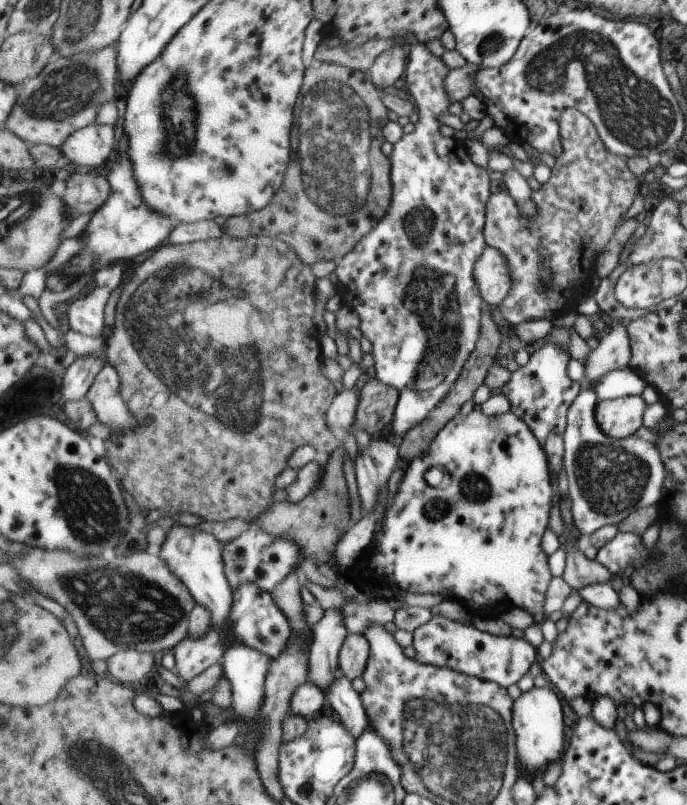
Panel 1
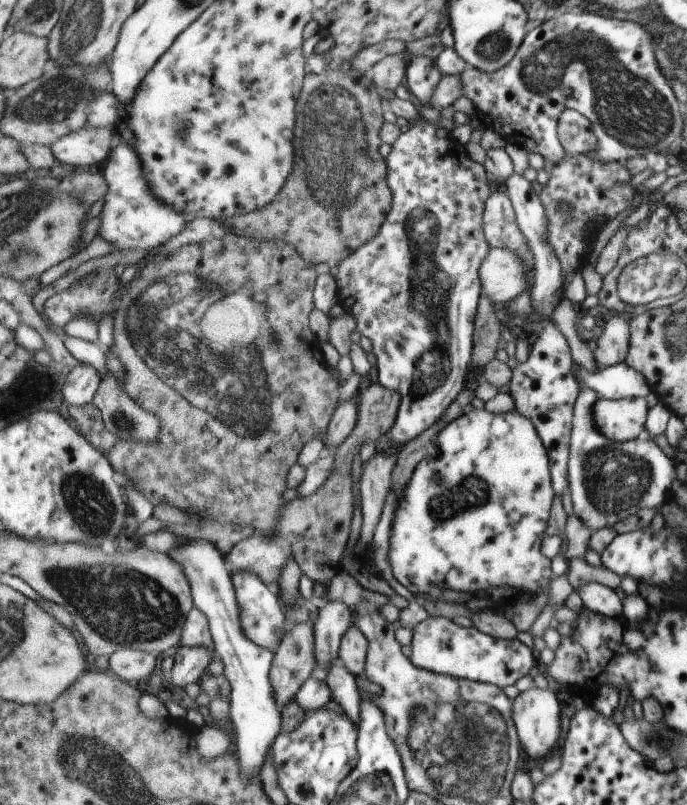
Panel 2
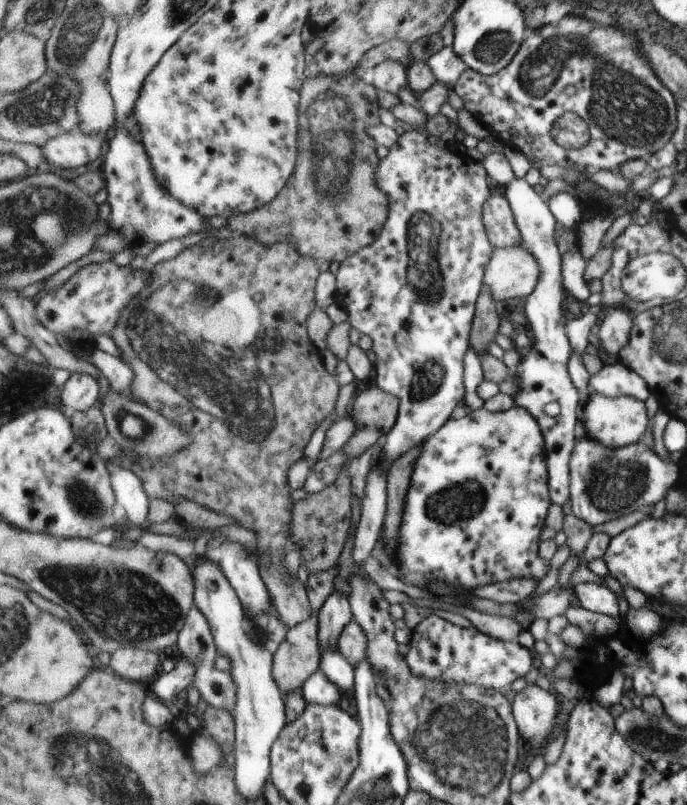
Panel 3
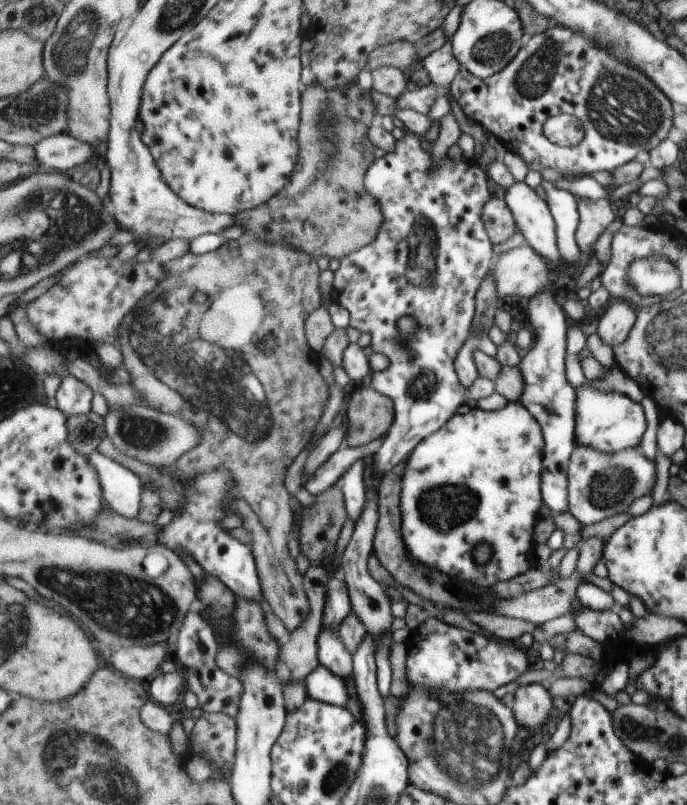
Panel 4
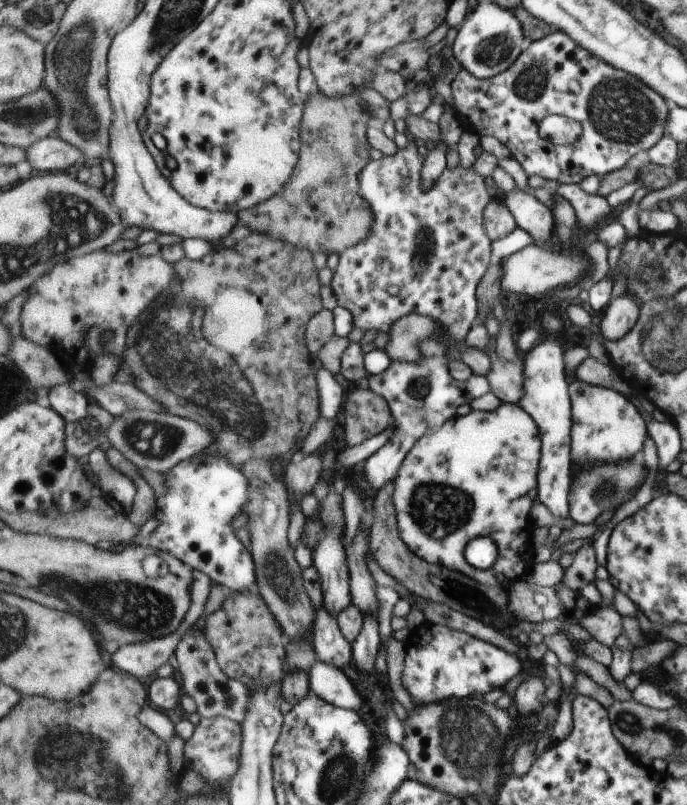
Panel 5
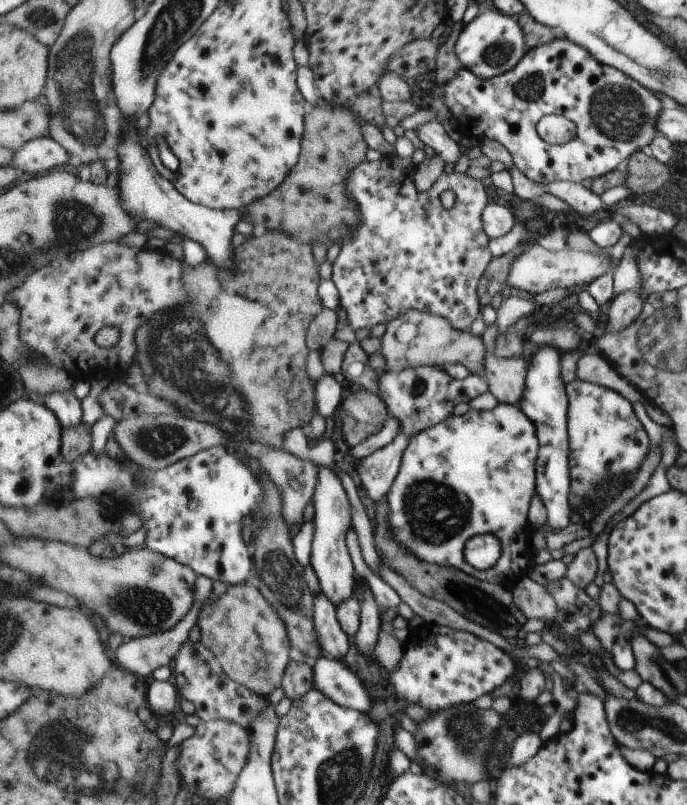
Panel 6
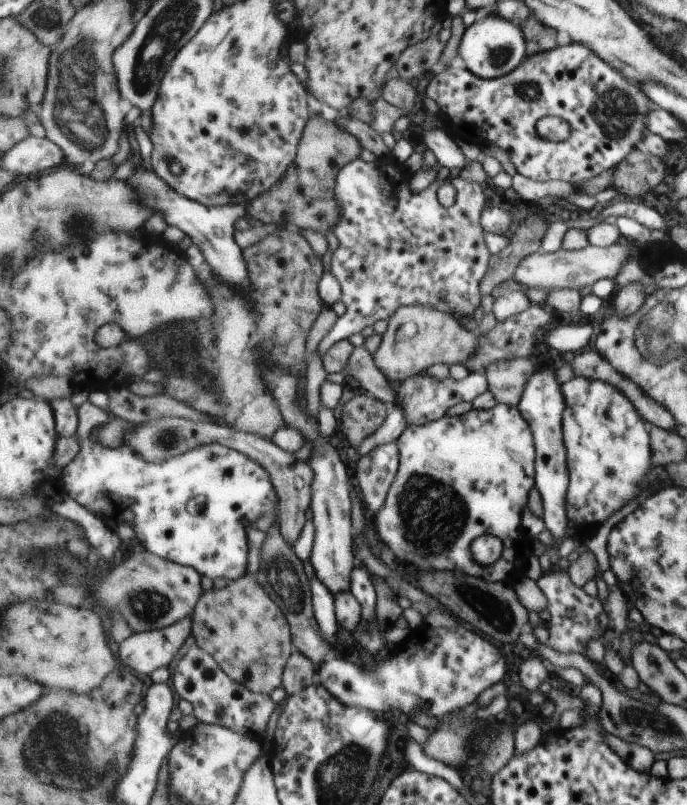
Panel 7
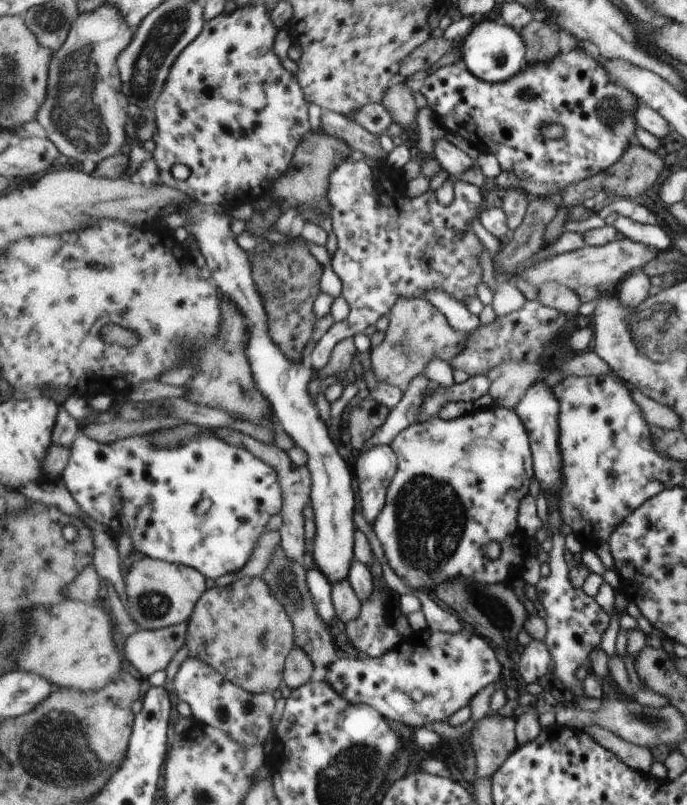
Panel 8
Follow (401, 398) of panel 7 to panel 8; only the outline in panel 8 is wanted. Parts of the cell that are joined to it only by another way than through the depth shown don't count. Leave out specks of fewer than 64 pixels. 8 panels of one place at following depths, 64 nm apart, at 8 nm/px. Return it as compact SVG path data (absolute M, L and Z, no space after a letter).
M487 375L469 376L464 382L444 387L431 377L430 386L435 386L434 392L427 396L426 404L423 406L422 416L419 420L427 421L429 418L438 416L438 412L448 404L448 402L474 402L477 398L489 394L489 380Z

